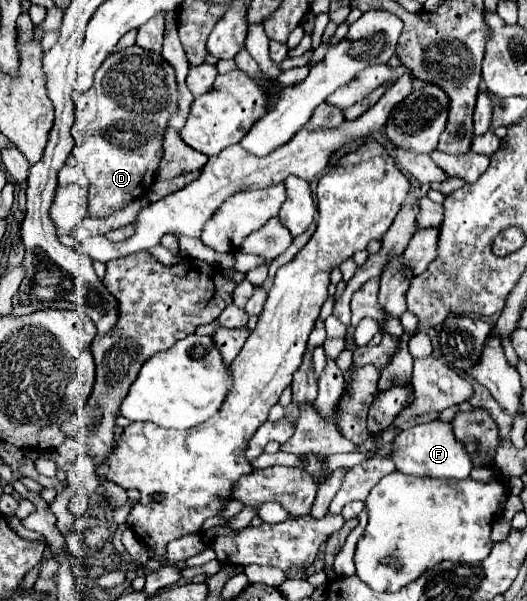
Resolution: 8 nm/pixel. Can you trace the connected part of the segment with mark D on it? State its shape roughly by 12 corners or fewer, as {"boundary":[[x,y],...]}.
{"boundary":[[132,46],[74,102],[88,216],[142,196],[176,112],[174,68]]}

